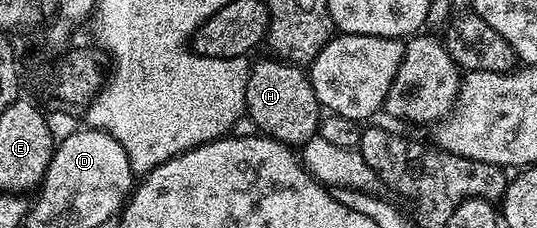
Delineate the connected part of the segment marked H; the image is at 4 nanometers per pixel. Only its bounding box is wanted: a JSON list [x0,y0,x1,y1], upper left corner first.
[245,56,323,148]

